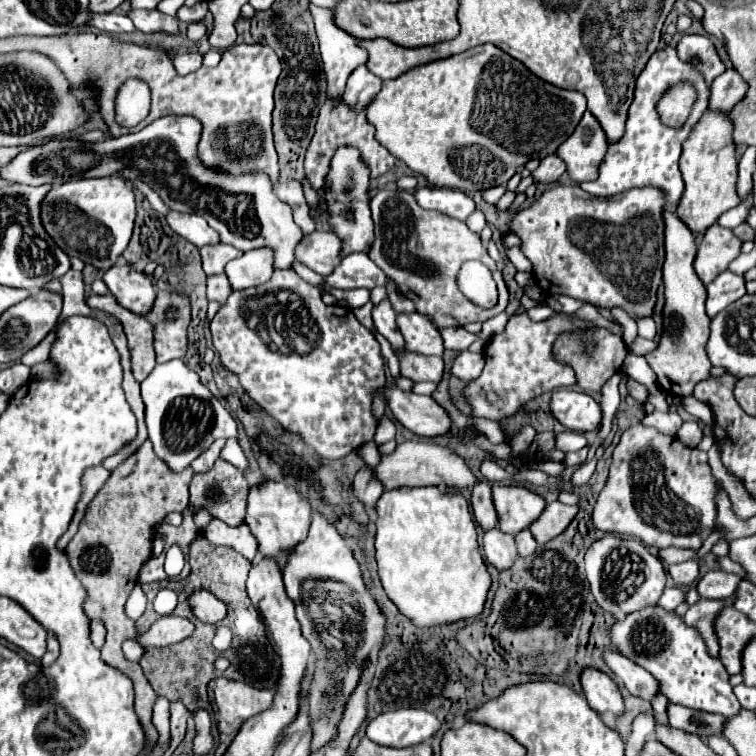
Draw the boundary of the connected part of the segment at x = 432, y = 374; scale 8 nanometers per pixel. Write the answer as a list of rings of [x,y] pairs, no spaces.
[[[405,352],[399,356],[401,360],[401,374],[413,382],[435,382],[439,384],[445,372],[445,362],[439,356],[419,356]]]

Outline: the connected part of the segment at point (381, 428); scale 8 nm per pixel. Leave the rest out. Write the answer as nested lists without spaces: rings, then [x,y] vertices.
[[[384,415],[377,426],[376,433],[374,436],[376,444],[382,445],[391,440],[394,440],[396,438],[396,435],[396,424],[386,415]]]

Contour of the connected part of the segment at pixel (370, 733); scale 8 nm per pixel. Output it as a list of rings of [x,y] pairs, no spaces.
[[[399,708],[383,712],[367,726],[367,738],[393,748],[415,746],[431,740],[441,722],[421,708]]]

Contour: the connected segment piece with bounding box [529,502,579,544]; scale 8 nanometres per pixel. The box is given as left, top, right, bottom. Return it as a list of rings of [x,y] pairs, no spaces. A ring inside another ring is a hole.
[[[561,502],[547,504],[543,514],[537,518],[537,522],[533,522],[529,526],[537,544],[545,544],[551,538],[555,538],[557,534],[561,534],[569,526],[569,522],[577,514],[577,510],[579,510],[579,506],[565,506]]]

